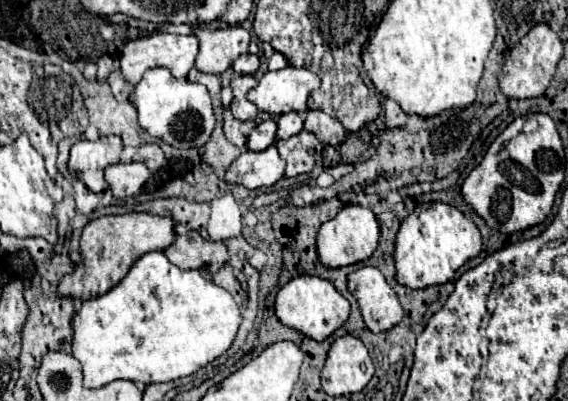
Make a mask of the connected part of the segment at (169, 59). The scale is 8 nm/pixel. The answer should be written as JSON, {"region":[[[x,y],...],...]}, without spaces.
{"region":[[[154,33],[148,37],[140,37],[136,41],[128,41],[122,49],[120,59],[120,71],[124,79],[132,85],[136,85],[146,69],[152,67],[166,67],[172,71],[176,79],[186,79],[188,71],[194,67],[194,59],[198,55],[198,39],[196,35],[172,35],[172,33]]]}

